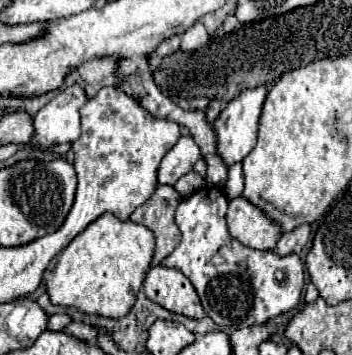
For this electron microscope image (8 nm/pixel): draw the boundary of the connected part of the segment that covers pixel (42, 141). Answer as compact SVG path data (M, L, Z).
M71 85L55 95L35 117L31 149L51 149L59 143L73 143L81 135L79 109L87 103L87 97L79 85Z

